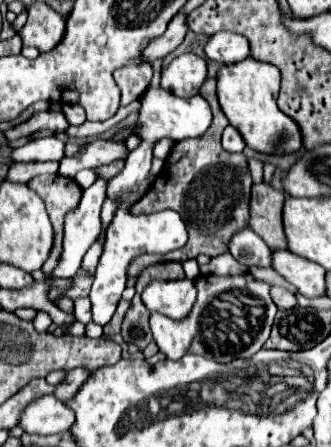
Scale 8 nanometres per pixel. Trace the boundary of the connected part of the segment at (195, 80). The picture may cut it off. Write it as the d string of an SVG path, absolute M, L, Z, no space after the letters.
M181 54L167 68L161 70L161 88L173 92L175 96L189 98L199 92L205 76L207 66L201 56Z

